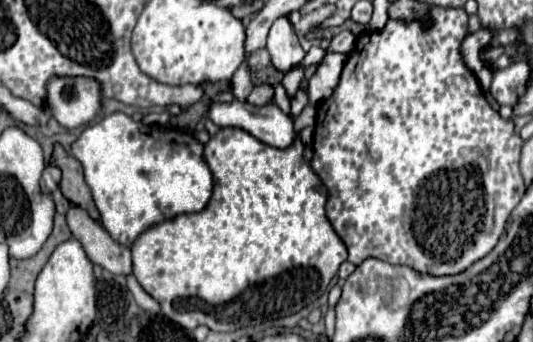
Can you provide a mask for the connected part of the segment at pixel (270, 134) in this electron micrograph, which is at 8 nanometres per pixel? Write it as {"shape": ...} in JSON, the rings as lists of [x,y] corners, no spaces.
{"shape":[[[234,99],[230,103],[212,103],[208,117],[220,127],[240,127],[262,143],[278,149],[290,147],[298,137],[290,115],[282,113],[282,109],[276,105],[256,107]]]}

